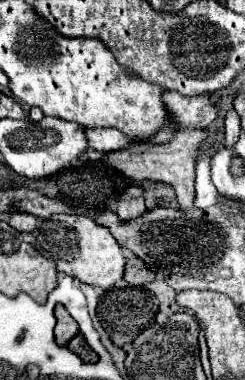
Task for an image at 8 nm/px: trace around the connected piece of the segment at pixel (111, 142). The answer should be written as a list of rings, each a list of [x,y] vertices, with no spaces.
[[[86,129],[86,137],[90,141],[90,147],[98,151],[118,151],[120,147],[136,143],[134,139],[124,133],[118,133],[116,129]]]

